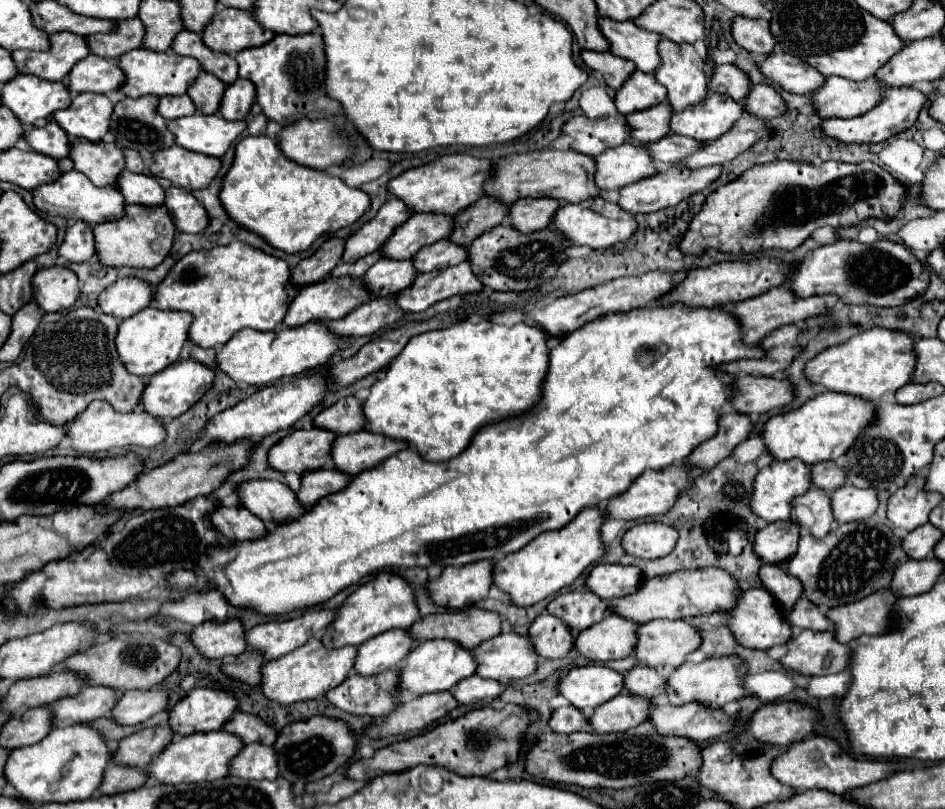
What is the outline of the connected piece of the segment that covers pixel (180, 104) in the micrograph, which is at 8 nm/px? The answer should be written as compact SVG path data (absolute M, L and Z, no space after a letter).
M184 94L184 96L164 96L164 98L160 98L158 112L166 120L176 120L176 118L182 118L182 114L186 114L186 116L196 114L196 106L194 106L194 102L190 100L188 94Z

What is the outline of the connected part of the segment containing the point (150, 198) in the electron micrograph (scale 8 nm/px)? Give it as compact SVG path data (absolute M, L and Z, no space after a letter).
M124 170L118 178L118 188L126 198L126 204L142 204L142 206L158 206L164 202L164 188L150 174L134 174Z

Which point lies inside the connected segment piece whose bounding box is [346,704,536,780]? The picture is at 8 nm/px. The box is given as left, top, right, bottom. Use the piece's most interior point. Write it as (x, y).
(486, 739)

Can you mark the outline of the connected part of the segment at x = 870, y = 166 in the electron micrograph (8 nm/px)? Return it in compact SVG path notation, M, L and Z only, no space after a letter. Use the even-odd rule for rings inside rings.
M774 160L762 166L750 168L738 180L728 182L718 190L714 190L702 204L702 210L690 222L690 228L686 230L678 248L686 256L688 254L702 256L710 248L726 254L736 254L736 256L752 256L768 248L794 250L820 226L832 226L832 228L856 226L870 216L894 218L900 210L902 200L904 200L902 184L890 172L886 172L874 162L844 164L844 162L830 160L826 164L814 166L808 162Z

